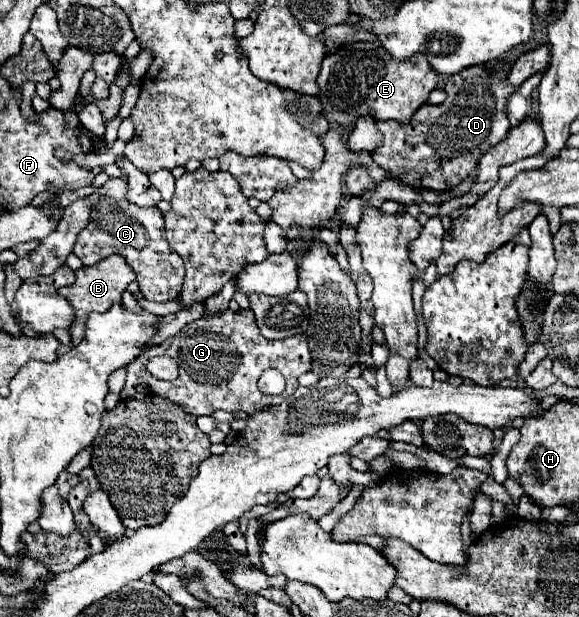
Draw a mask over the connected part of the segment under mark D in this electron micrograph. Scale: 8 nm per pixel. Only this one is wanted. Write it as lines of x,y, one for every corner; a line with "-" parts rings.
484,65
468,67
456,75
450,75
444,91
446,101
442,105
422,105
408,125
396,121
380,121
378,129
384,141
374,149
374,163
380,165
388,177
412,187
450,191
464,181
476,167
476,159
506,139
510,121
506,115
506,101
516,87
498,79

